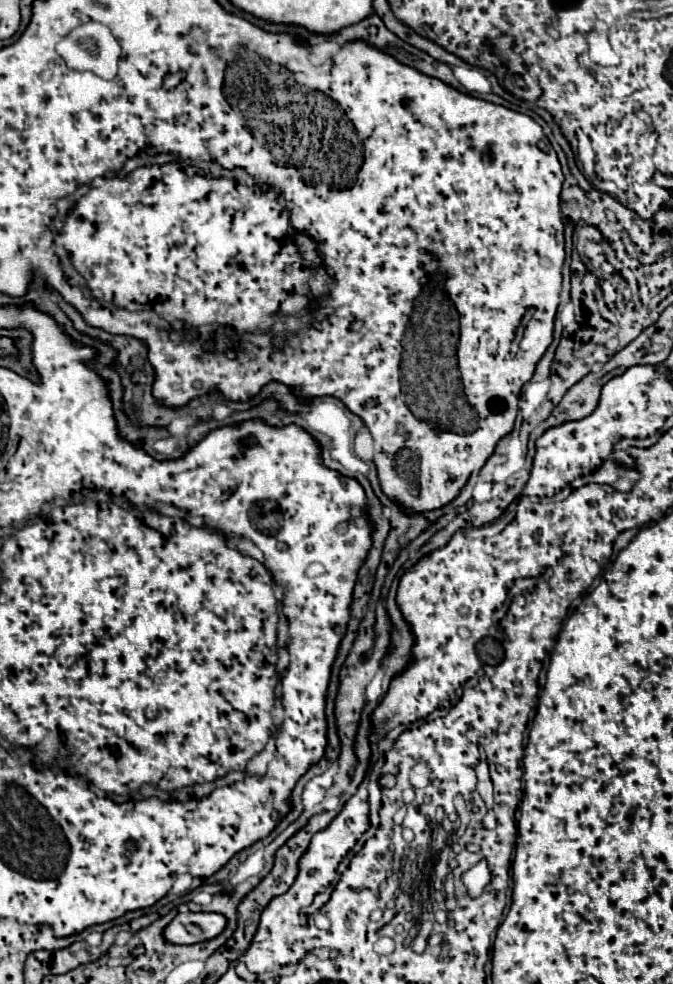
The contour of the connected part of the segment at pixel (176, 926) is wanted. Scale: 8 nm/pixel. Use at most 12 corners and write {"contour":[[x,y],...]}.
{"contour":[[178,912],[164,928],[170,944],[198,944],[226,926],[222,914]]}

